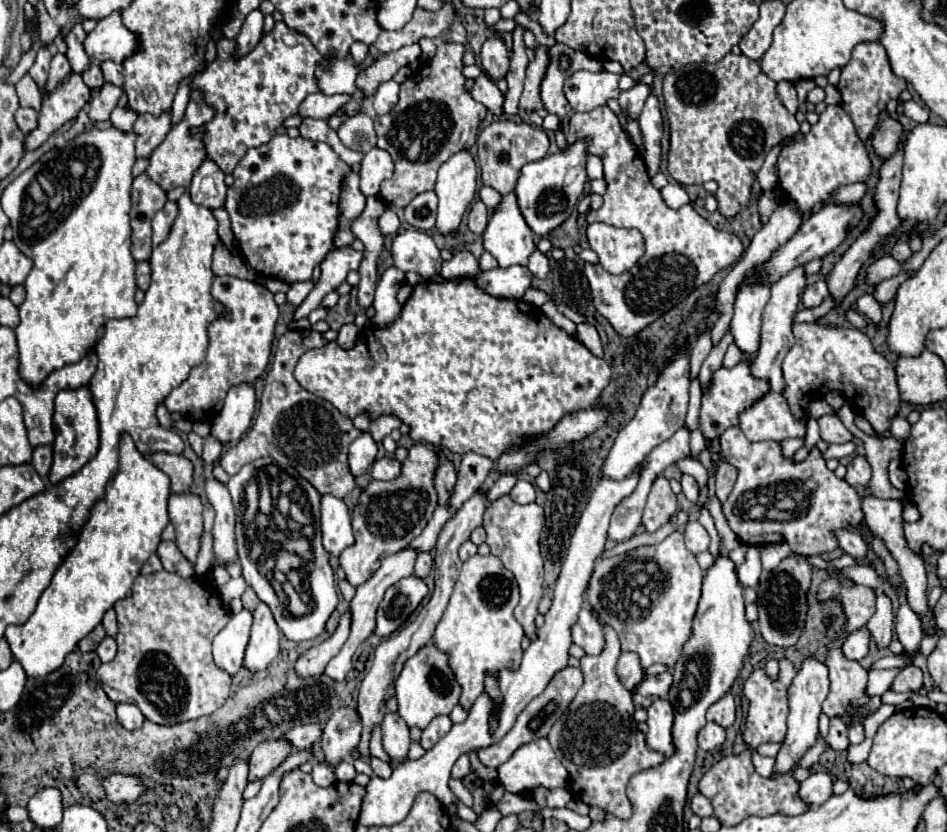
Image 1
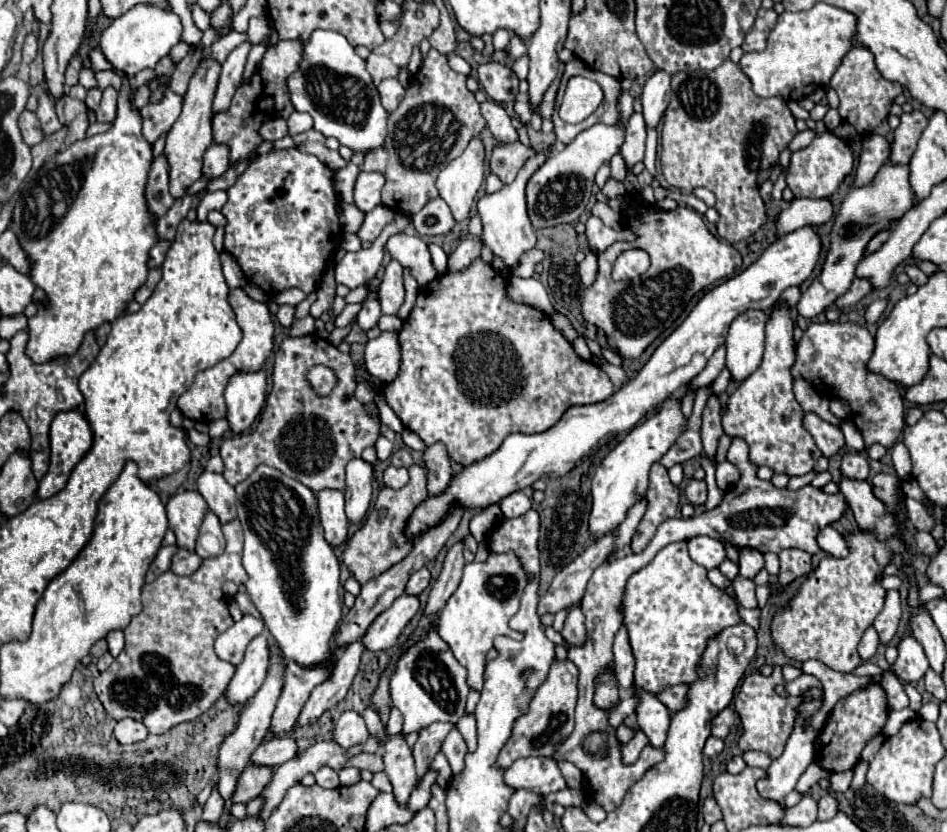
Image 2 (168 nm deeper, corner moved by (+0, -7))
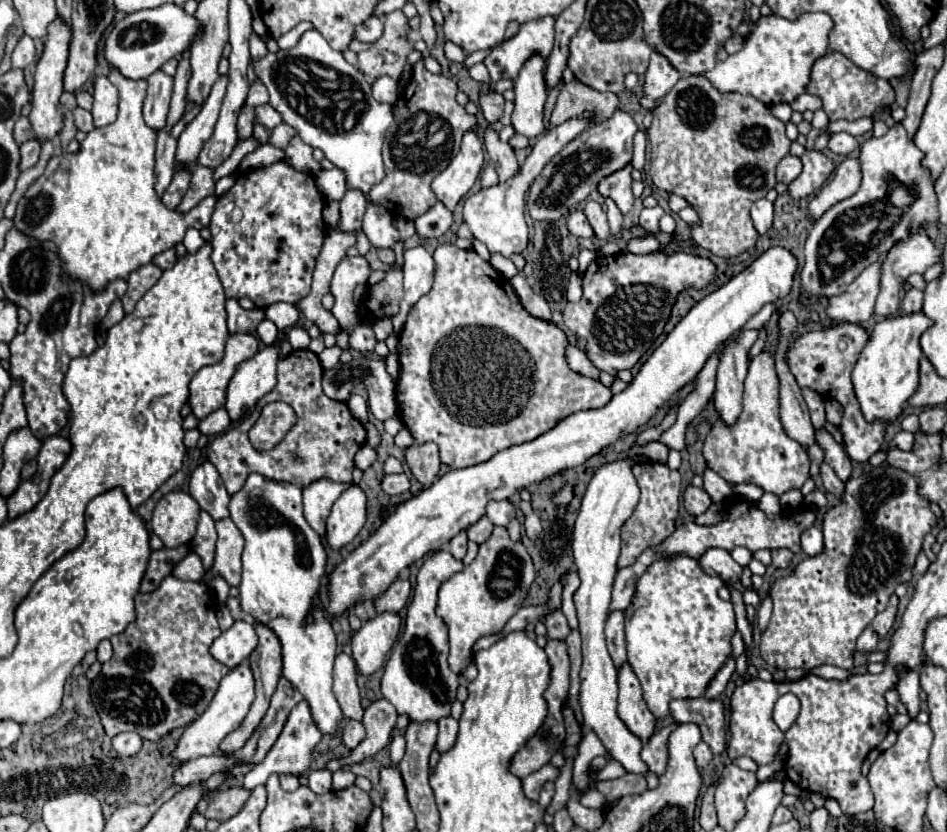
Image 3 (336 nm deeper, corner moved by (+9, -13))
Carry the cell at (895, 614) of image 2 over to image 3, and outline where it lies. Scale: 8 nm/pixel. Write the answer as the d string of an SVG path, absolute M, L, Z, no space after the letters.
M892 595L892 597L890 597L888 607L886 607L884 611L880 611L880 613L874 617L874 621L872 621L872 629L878 633L878 637L880 637L880 639L882 639L882 637L886 637L886 635L888 635L888 631L892 629L892 625L894 625L896 607L898 607L898 597L896 597L896 595Z

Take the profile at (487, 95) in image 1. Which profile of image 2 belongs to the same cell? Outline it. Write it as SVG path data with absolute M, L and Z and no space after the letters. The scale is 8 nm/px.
M495 101L481 103L481 115L485 117L491 135L499 143L515 143L519 139L517 129L511 125L511 117L499 103L495 103Z

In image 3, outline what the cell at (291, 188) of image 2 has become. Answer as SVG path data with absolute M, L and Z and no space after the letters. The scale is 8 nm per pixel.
M286 161L270 167L252 169L236 179L236 185L216 201L210 231L212 231L212 263L218 271L226 297L250 297L256 307L266 309L272 303L296 303L310 293L316 257L322 249L326 225L322 221L324 199L314 183L314 177L294 169Z

